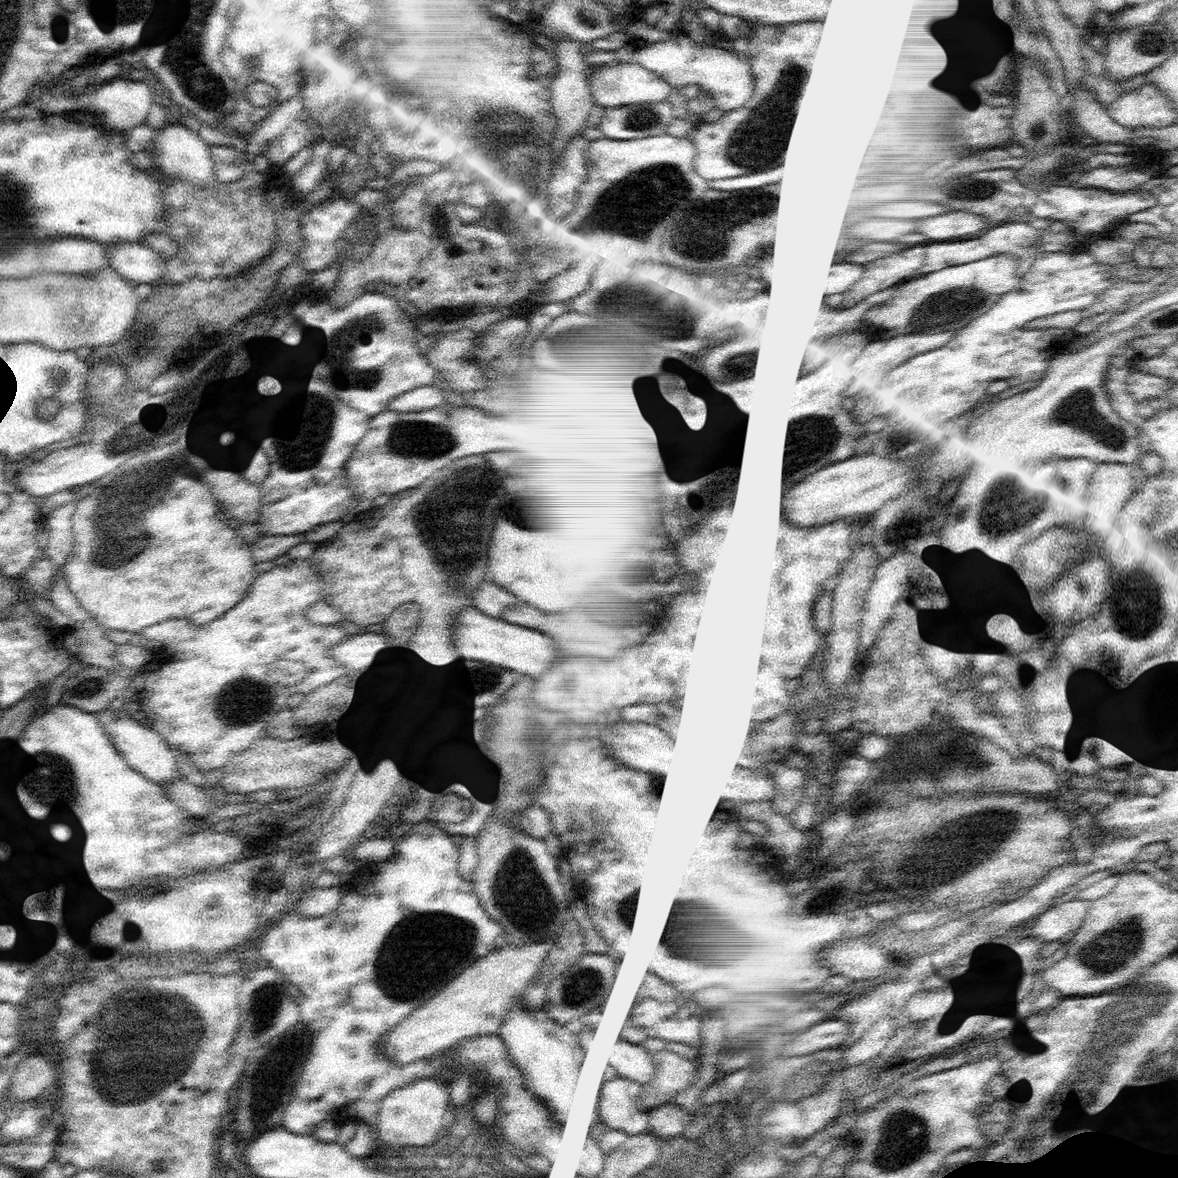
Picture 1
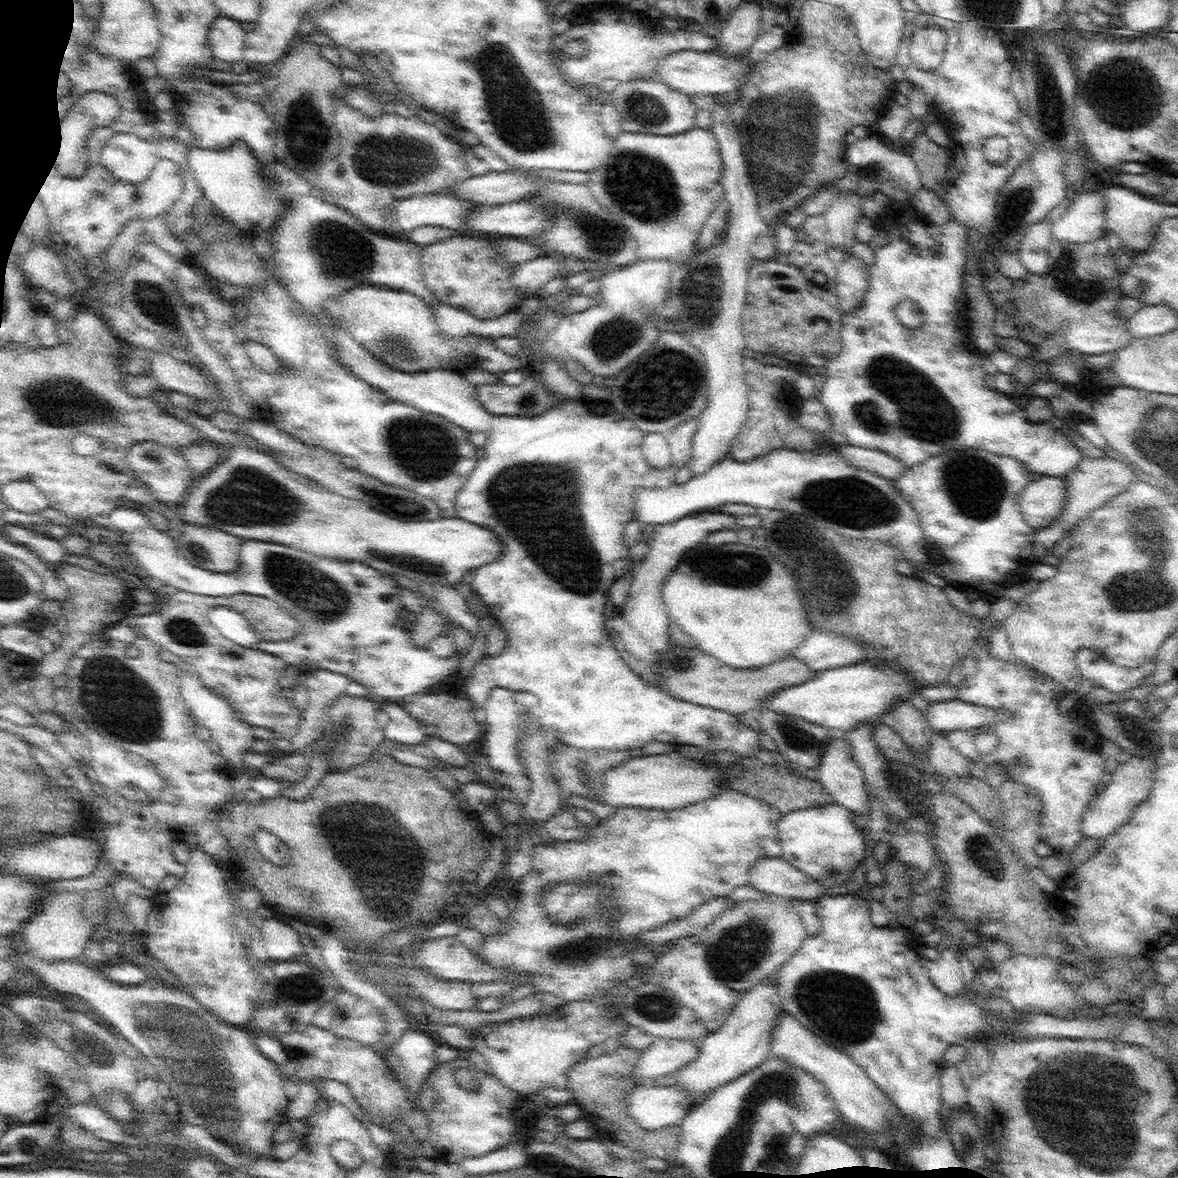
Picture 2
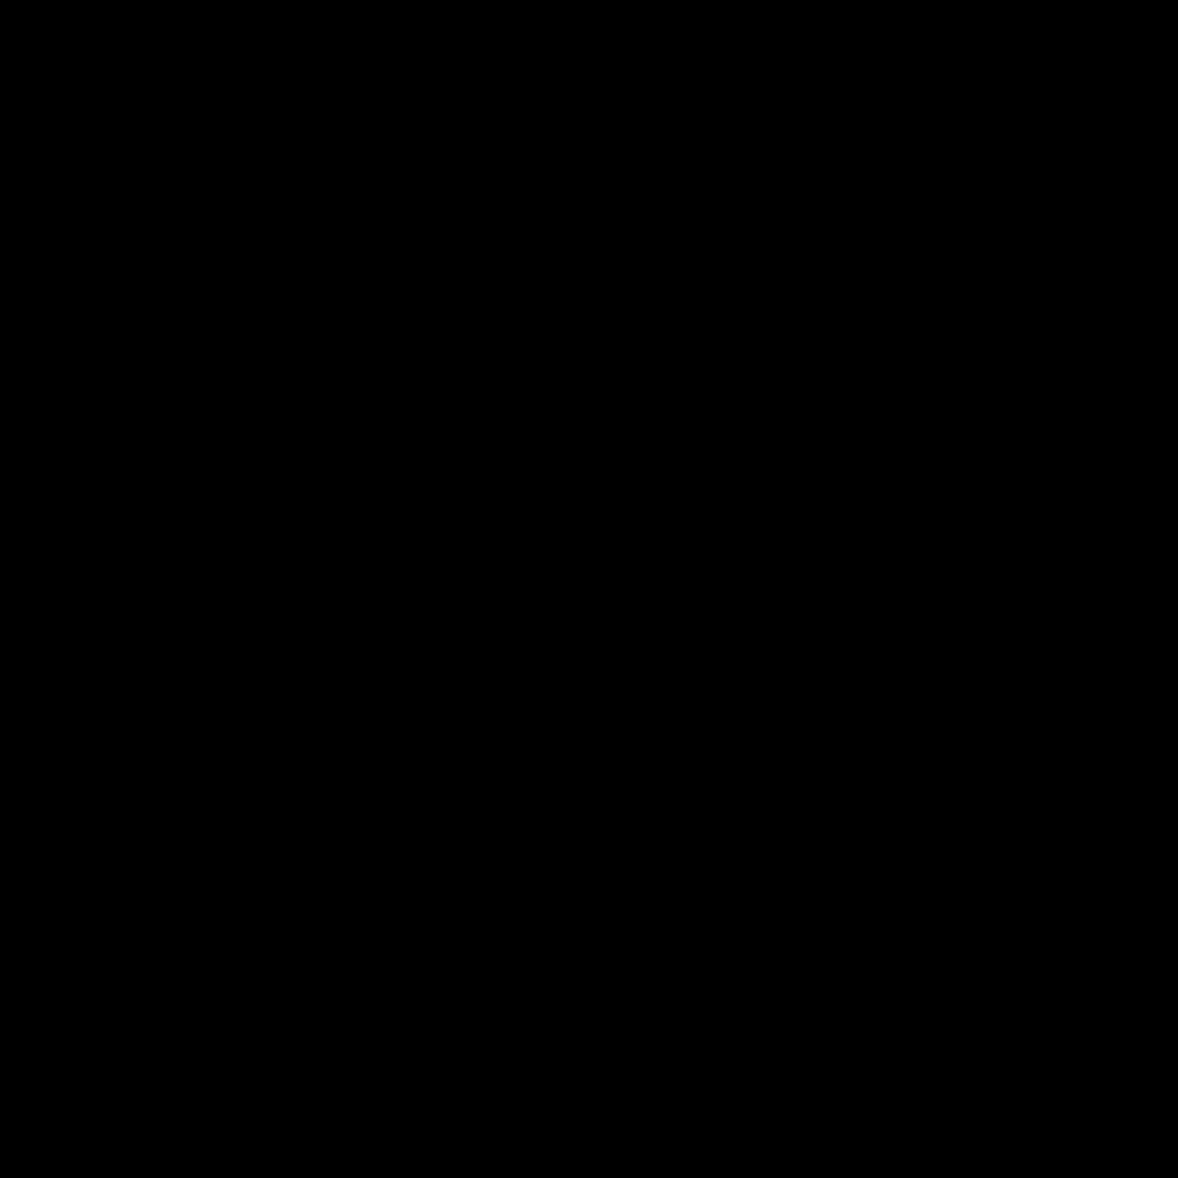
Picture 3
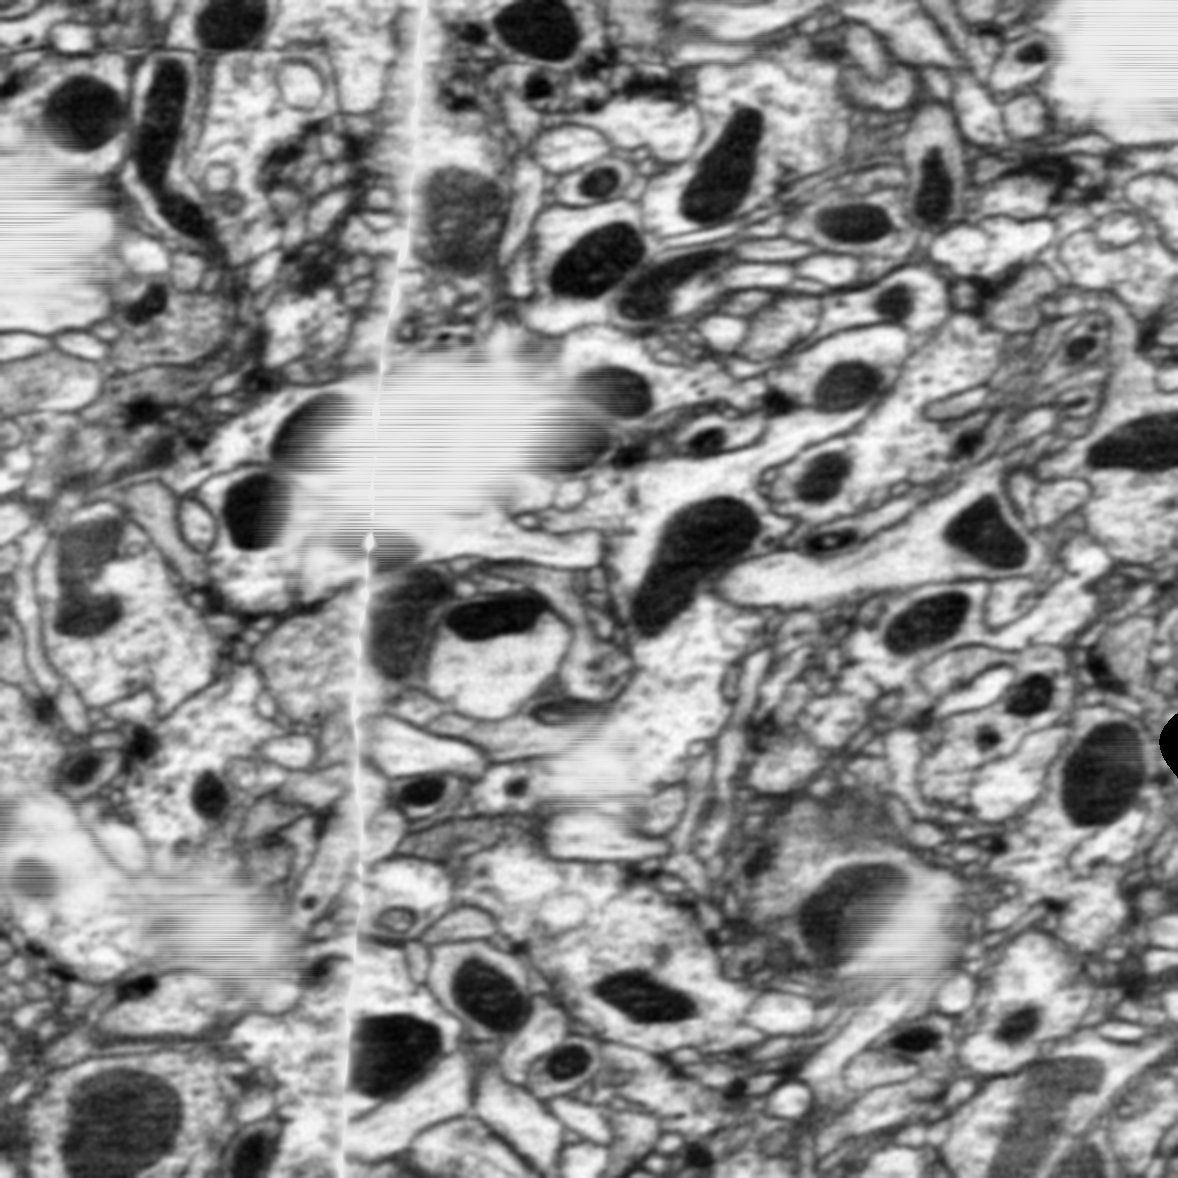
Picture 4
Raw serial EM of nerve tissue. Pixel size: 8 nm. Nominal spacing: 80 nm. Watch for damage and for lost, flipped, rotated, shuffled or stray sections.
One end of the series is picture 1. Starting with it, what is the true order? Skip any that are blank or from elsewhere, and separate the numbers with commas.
1, 4, 2

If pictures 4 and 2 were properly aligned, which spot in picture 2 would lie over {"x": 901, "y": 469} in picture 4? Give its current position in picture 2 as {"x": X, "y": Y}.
{"x": 342, "y": 442}

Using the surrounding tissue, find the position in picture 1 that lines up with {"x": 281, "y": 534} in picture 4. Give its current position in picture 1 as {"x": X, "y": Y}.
{"x": 328, "y": 452}

